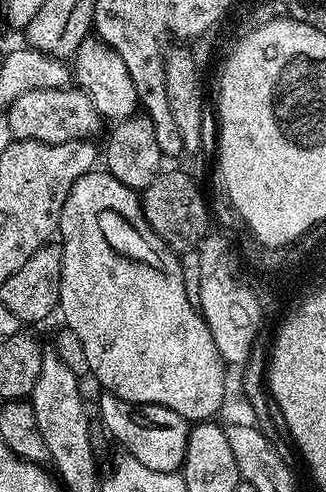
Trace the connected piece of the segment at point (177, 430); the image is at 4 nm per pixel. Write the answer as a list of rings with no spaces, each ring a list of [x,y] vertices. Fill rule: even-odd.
[[[107,392],[101,393],[100,422],[108,434],[127,454],[134,456],[138,464],[154,468],[154,472],[175,474],[183,467],[186,456],[186,440],[190,423],[178,412],[165,406],[151,406],[145,402],[127,402]]]

